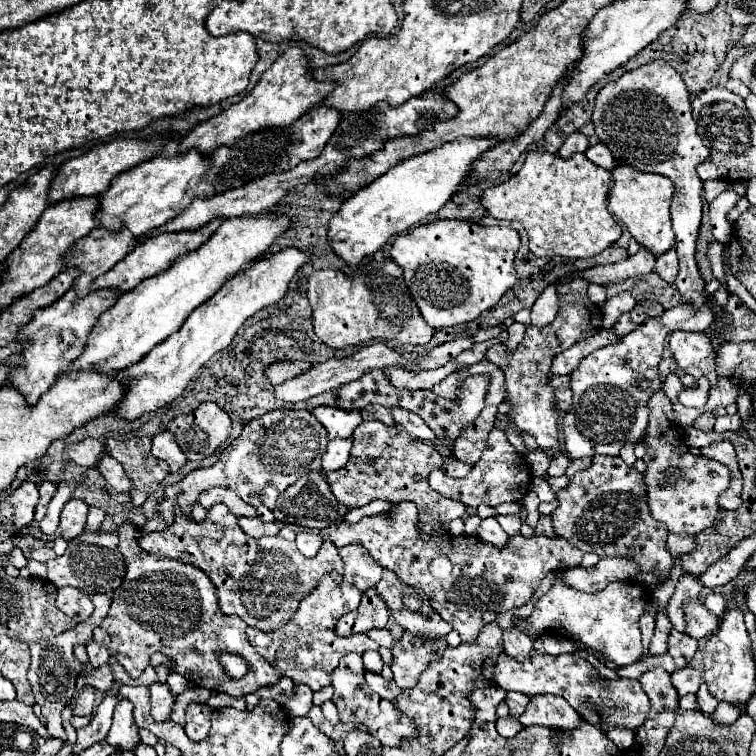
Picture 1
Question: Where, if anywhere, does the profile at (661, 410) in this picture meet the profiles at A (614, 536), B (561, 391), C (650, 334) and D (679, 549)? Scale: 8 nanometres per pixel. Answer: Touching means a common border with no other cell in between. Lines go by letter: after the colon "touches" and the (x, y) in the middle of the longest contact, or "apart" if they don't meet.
A: touches (649, 506)
B: apart
C: touches (648, 407)
D: touches (682, 533)

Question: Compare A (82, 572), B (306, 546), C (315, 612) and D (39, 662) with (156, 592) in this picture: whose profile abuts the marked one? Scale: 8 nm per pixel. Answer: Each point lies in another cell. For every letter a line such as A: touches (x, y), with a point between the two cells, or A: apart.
A: touches (123, 559)
B: apart
C: touches (260, 655)
D: touches (108, 609)

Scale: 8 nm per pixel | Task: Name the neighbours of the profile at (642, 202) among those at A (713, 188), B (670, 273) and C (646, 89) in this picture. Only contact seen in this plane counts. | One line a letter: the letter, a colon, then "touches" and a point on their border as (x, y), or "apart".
A: apart
B: touches (665, 250)
C: touches (672, 197)

